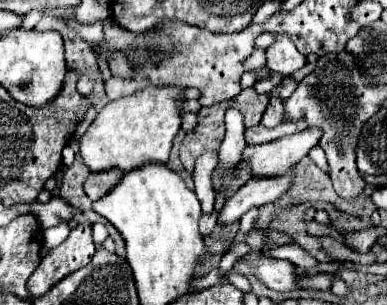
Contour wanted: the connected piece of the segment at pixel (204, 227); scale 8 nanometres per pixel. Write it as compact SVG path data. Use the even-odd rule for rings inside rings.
M213 212L211 215L202 215L199 220L199 231L201 235L206 236L211 233L217 225L217 216L216 212Z

